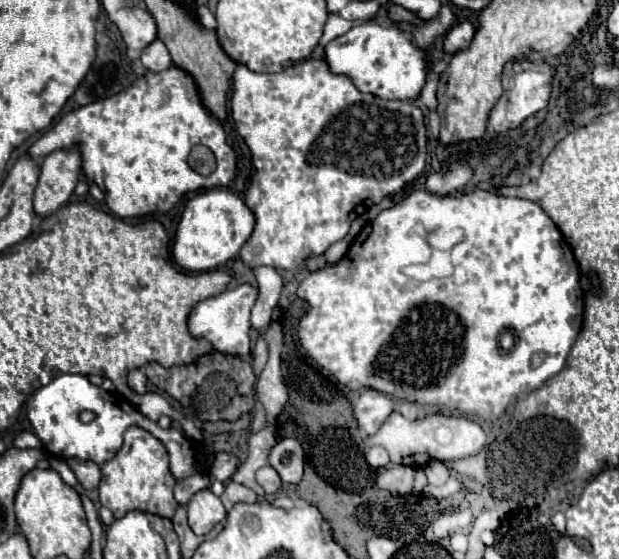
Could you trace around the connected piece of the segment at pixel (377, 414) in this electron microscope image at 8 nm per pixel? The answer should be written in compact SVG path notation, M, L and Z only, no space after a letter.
M362 389L354 401L354 417L366 437L374 435L392 411L394 401L376 389Z

